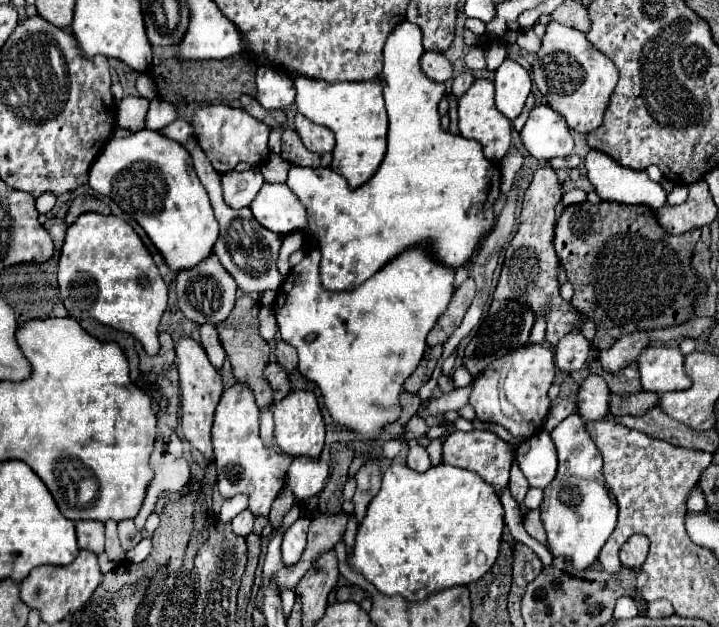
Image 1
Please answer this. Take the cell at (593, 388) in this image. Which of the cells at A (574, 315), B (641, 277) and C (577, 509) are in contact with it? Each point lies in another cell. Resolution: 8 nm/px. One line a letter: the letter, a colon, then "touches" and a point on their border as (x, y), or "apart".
A: apart
B: apart
C: touches (581, 417)

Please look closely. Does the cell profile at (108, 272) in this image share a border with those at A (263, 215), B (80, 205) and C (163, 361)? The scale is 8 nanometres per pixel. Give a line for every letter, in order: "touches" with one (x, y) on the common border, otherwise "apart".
A: apart
B: touches (89, 211)
C: touches (159, 347)

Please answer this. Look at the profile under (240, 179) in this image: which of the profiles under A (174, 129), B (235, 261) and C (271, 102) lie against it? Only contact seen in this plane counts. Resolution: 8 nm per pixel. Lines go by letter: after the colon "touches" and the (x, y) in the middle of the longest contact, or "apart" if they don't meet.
A: apart
B: touches (224, 198)
C: apart

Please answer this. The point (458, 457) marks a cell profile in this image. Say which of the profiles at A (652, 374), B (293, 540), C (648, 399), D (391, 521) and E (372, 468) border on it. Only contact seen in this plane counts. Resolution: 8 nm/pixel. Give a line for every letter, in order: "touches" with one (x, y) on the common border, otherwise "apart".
A: apart
B: apart
C: apart
D: touches (476, 473)
E: apart

